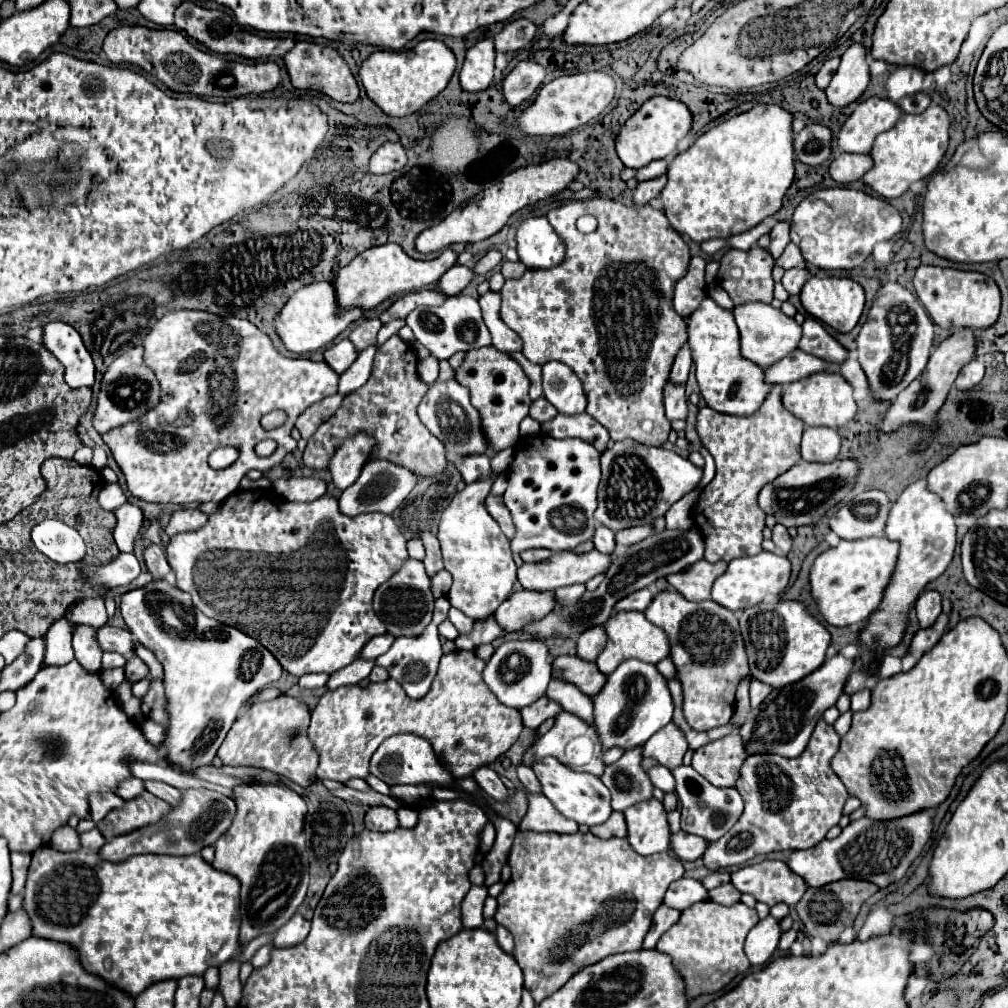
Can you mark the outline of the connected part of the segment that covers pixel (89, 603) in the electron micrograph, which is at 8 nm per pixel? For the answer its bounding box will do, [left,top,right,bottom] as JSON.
[65,598,109,628]

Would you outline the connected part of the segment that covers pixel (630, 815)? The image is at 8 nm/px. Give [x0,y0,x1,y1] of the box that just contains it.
[625,798,669,856]

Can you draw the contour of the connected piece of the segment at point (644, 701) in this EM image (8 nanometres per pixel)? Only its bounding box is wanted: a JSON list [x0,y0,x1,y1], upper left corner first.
[593,660,673,750]

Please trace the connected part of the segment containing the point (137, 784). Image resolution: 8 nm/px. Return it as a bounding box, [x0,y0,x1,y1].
[115,778,143,800]

